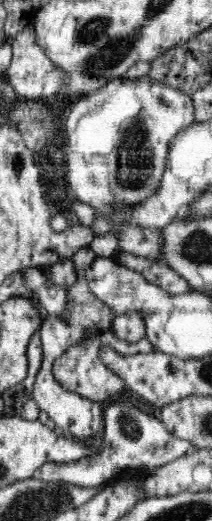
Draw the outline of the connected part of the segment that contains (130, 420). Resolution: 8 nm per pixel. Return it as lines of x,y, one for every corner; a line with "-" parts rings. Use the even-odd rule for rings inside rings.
129,402
112,403
105,409
104,427
99,446
99,454
95,457
80,459
68,464
45,463
34,472
33,478
46,483
61,481
80,487
98,487
107,485
114,477
125,472
132,474
137,470
150,470
162,467
186,453
194,447
188,440
174,438
160,421
150,419
146,413
136,409

